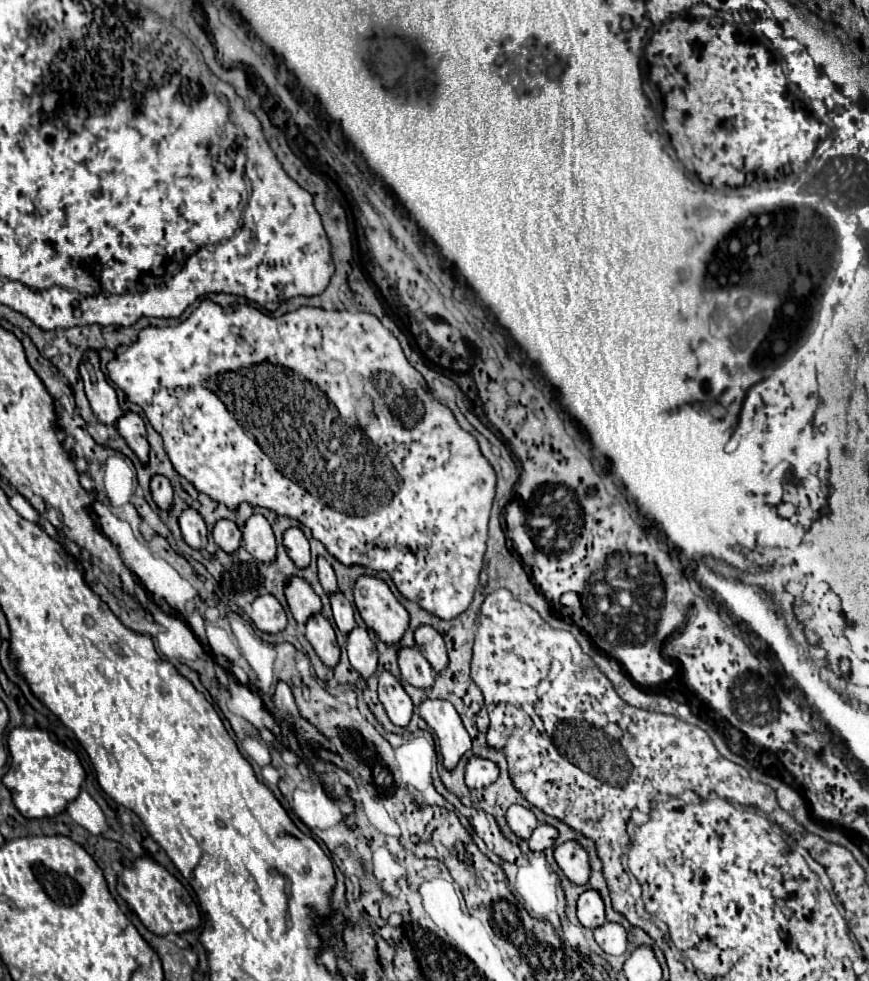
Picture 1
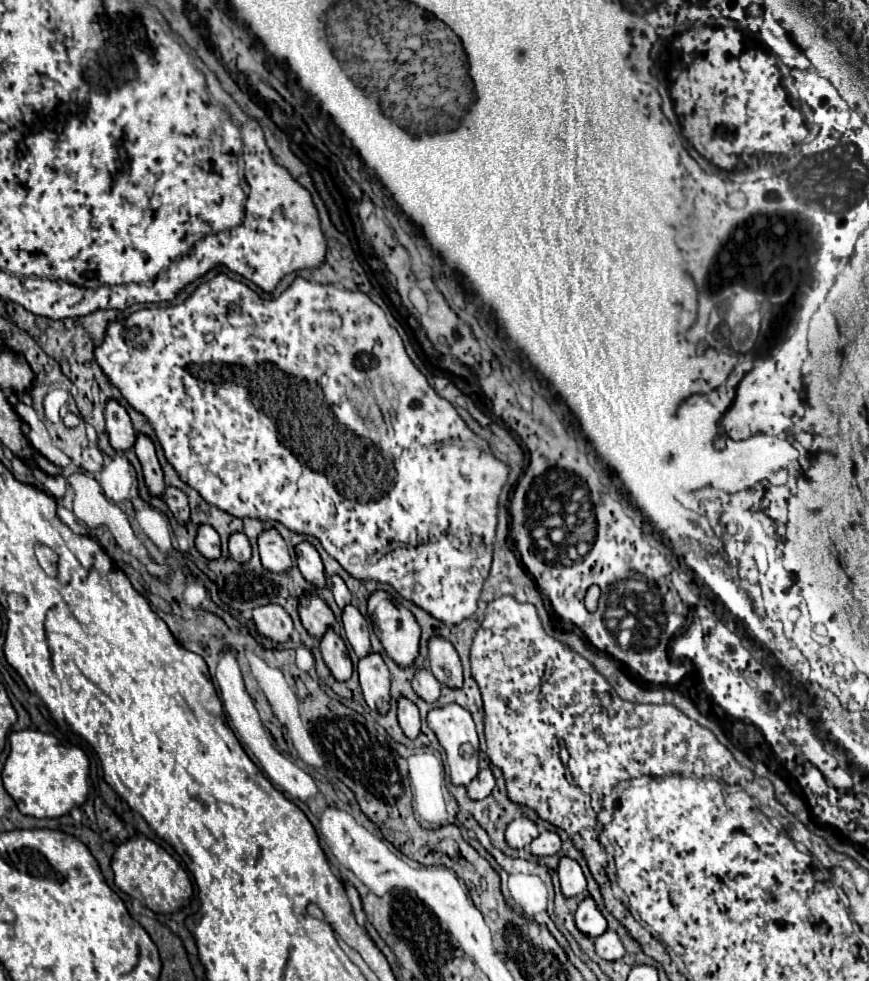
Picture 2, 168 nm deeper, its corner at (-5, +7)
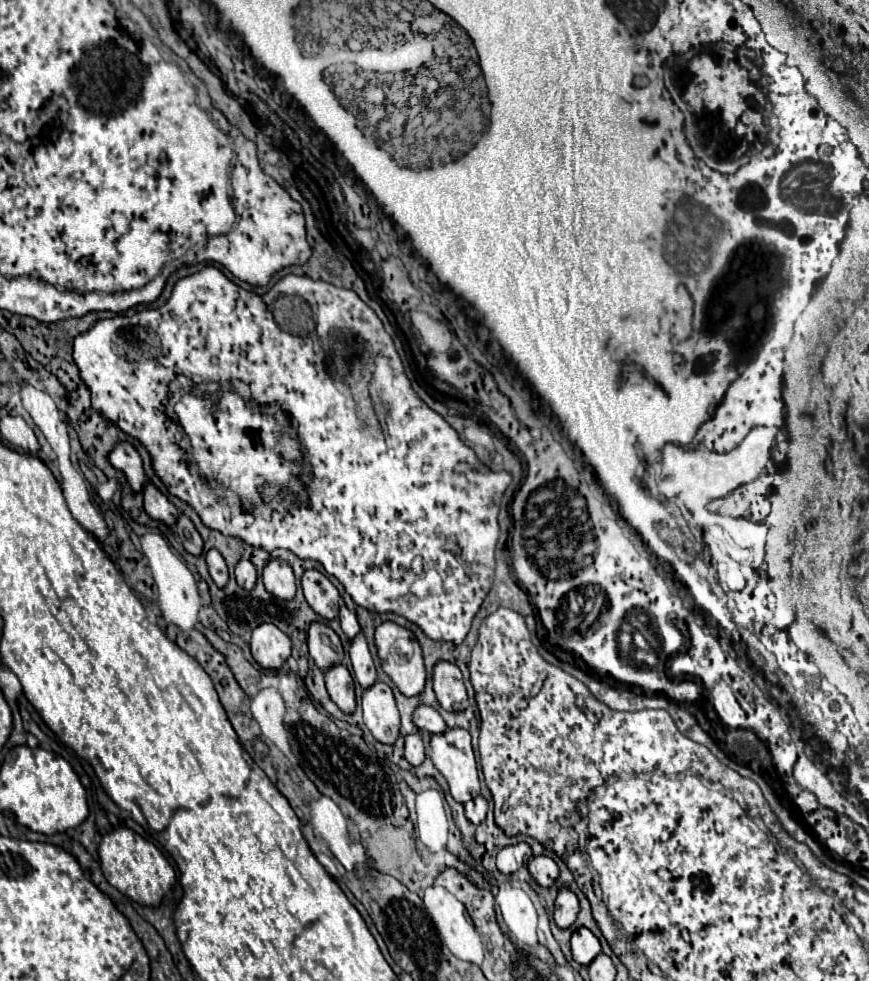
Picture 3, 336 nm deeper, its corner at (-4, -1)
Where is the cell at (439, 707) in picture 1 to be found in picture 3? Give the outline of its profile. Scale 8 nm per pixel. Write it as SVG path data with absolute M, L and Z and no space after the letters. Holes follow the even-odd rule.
M447 728L439 736L431 734L431 760L449 782L449 792L457 802L465 804L479 794L477 762L469 730Z

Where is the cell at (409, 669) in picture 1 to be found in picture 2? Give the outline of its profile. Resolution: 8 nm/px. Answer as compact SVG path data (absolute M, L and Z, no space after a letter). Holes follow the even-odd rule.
M420 670L420 672L416 674L414 682L412 682L412 688L414 688L414 692L416 692L422 700L434 704L434 702L440 698L440 688L442 688L442 684L440 684L428 670Z

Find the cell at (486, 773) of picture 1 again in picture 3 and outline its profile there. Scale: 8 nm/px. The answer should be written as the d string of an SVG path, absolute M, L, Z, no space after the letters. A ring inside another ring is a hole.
M479 794L475 796L475 800L469 800L465 804L465 816L473 822L473 824L481 824L485 820L487 814L487 800Z

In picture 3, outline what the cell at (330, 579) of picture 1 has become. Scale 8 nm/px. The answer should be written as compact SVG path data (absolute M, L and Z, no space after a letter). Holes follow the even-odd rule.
M341 606L339 608L339 620L341 620L341 628L345 632L345 636L351 640L361 628L359 628L359 622L357 622L357 616L347 608L347 606Z

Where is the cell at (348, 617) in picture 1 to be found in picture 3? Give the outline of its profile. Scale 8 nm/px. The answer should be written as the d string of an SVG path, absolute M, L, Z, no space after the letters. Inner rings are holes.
M359 632L359 636L355 636L355 640L349 642L349 656L351 656L351 664L353 664L357 682L363 688L369 688L377 680L377 674L375 674L375 664L373 664L363 632Z

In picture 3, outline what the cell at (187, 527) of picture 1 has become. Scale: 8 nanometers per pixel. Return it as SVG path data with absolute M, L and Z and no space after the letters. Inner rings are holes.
M211 548L207 554L205 554L205 560L207 560L207 566L209 566L209 574L213 578L213 582L223 588L229 580L229 574L227 574L227 566L225 566L225 560L223 556L219 556L219 552L215 552L215 548Z

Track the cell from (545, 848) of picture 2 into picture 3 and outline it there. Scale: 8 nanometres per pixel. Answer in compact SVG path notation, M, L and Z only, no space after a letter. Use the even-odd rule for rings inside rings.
M539 854L529 860L529 872L541 886L553 886L553 882L559 876L559 866L555 864L553 858Z

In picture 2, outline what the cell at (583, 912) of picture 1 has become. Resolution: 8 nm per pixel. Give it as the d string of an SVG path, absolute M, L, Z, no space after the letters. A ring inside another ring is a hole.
M584 898L580 902L580 906L576 910L576 928L588 938L598 938L600 934L606 932L606 920L598 912L592 898Z

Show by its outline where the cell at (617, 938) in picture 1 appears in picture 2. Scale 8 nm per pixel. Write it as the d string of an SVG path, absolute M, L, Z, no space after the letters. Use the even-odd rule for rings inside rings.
M606 930L602 936L598 936L594 940L594 948L596 948L596 954L608 962L620 960L624 956L624 946L622 946L618 934L612 930Z

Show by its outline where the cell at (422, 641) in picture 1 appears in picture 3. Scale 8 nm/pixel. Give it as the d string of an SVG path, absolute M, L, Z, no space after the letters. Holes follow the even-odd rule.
M451 662L435 664L433 668L433 690L441 708L457 712L467 708L467 692L463 686L461 670Z

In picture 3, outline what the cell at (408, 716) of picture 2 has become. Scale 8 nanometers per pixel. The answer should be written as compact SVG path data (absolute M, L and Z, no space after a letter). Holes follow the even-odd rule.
M407 734L405 736L405 758L413 764L419 766L425 758L425 748L423 748L423 740L419 734Z

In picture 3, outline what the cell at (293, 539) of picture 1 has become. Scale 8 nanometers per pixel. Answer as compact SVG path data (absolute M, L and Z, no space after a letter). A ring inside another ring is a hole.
M315 568L305 570L301 576L301 588L303 588L303 594L305 594L309 606L319 616L323 616L327 620L337 616L341 598L339 598L337 588L331 584L331 580L325 574L321 574Z

